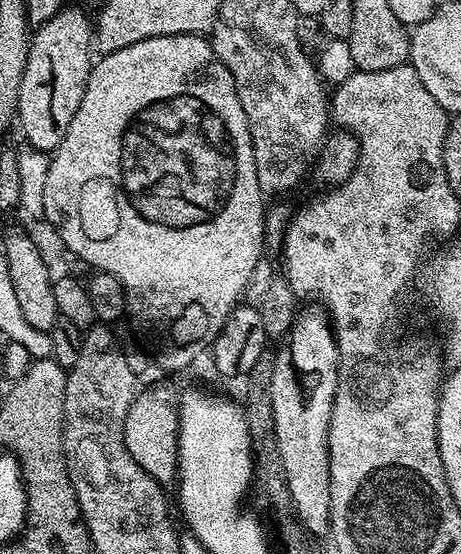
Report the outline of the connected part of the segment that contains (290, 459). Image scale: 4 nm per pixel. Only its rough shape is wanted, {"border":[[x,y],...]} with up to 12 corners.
{"border":[[299,312],[270,398],[293,512],[330,528],[338,344]]}

